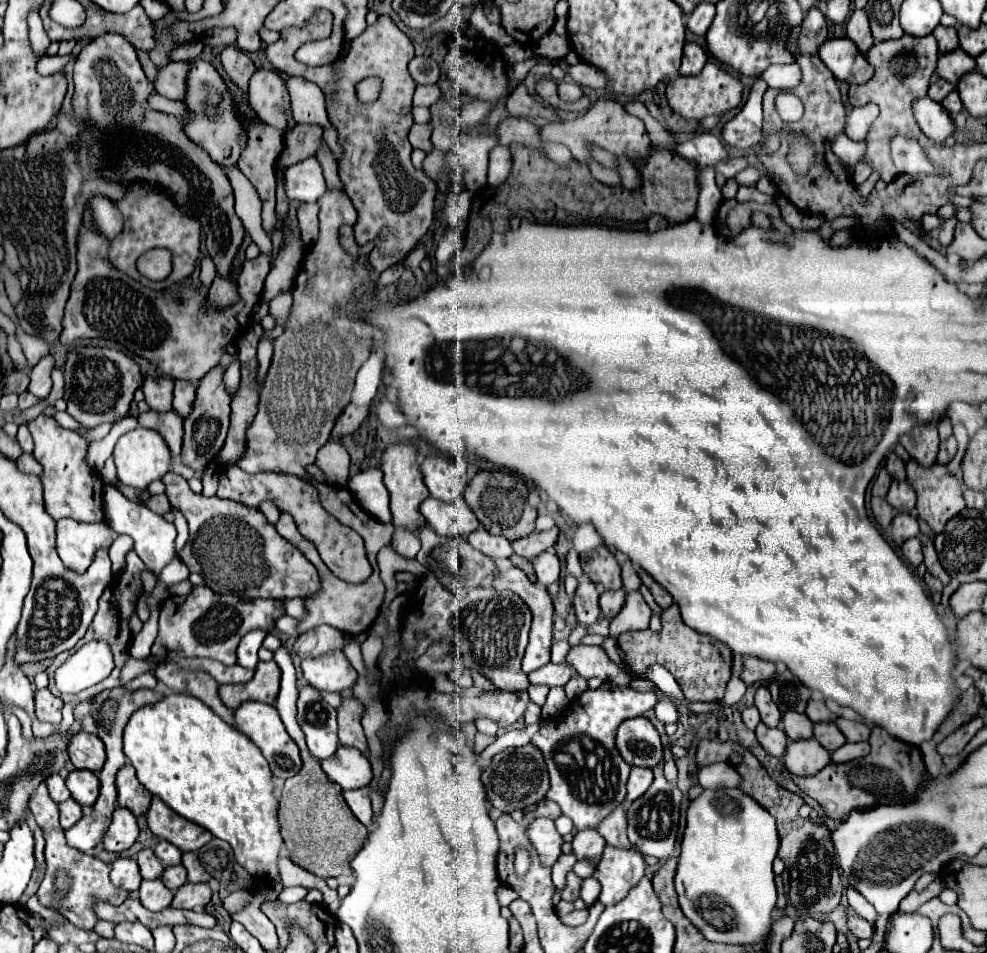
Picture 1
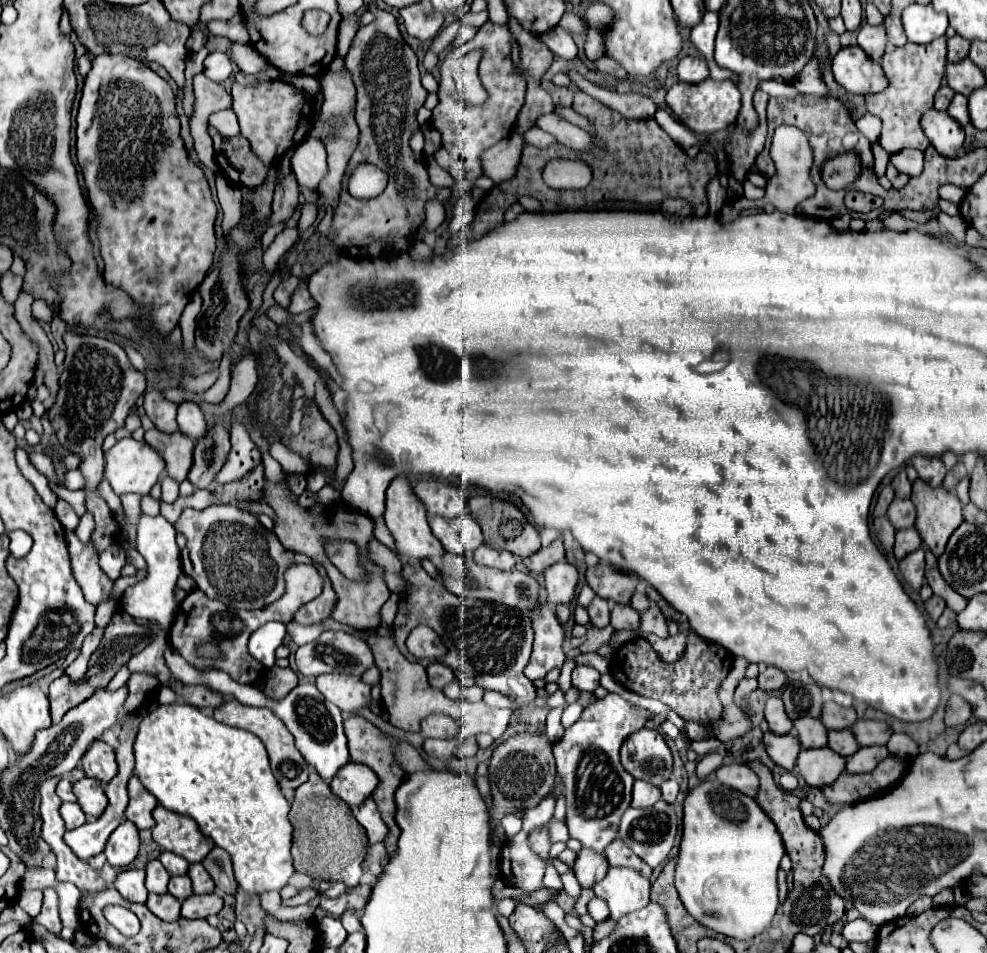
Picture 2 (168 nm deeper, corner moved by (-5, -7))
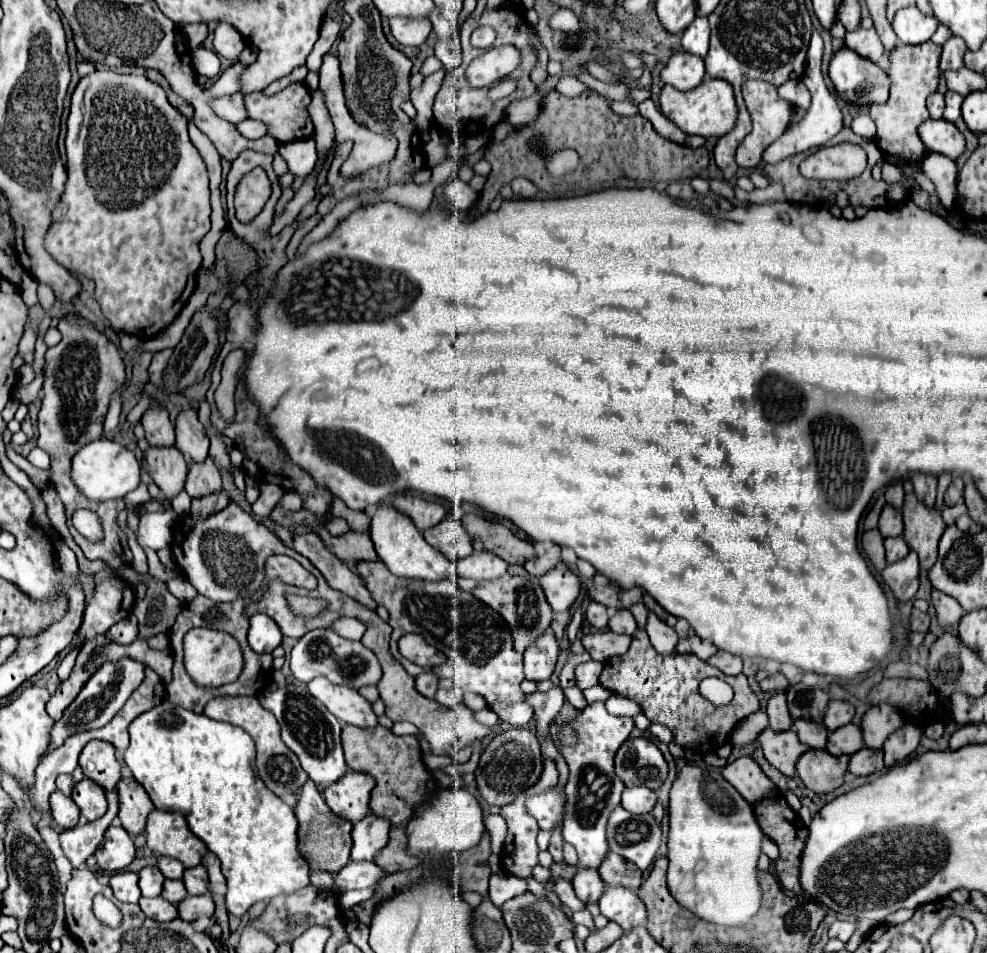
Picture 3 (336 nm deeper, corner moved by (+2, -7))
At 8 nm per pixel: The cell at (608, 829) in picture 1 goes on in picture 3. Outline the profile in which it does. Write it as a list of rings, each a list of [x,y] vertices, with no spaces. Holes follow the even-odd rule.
[[[616,853],[606,855],[606,861],[598,869],[598,873],[606,885],[622,885],[632,891],[642,885],[642,871],[634,863],[618,857]]]

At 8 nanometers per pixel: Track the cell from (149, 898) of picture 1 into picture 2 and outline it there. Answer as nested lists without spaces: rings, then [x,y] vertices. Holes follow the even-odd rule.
[[[149,893],[149,899],[147,899],[145,905],[149,907],[151,913],[155,913],[163,921],[177,921],[179,919],[181,903],[173,895],[169,895],[169,893],[165,893],[165,895]]]

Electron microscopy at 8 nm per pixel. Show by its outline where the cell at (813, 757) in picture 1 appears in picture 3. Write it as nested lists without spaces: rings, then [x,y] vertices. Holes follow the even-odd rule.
[[[810,749],[798,759],[798,765],[796,765],[798,769],[796,771],[798,771],[798,777],[802,779],[802,783],[808,789],[812,789],[814,793],[830,793],[830,791],[838,789],[844,783],[844,773],[848,771],[848,761],[850,761],[848,755],[834,757],[824,749]]]

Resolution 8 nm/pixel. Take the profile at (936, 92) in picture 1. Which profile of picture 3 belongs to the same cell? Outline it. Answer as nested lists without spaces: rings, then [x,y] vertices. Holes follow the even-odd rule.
[[[940,93],[930,95],[928,97],[928,111],[930,111],[932,119],[940,119],[944,113],[944,95],[940,95]]]

